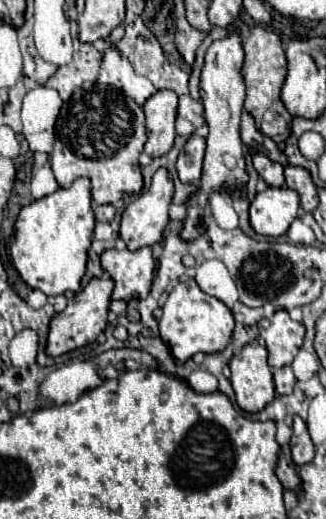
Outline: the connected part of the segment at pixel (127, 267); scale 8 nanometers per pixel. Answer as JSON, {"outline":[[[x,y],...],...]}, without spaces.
{"outline":[[[148,247],[138,251],[110,249],[102,253],[102,269],[112,277],[112,301],[146,299],[150,293],[156,261]]]}

